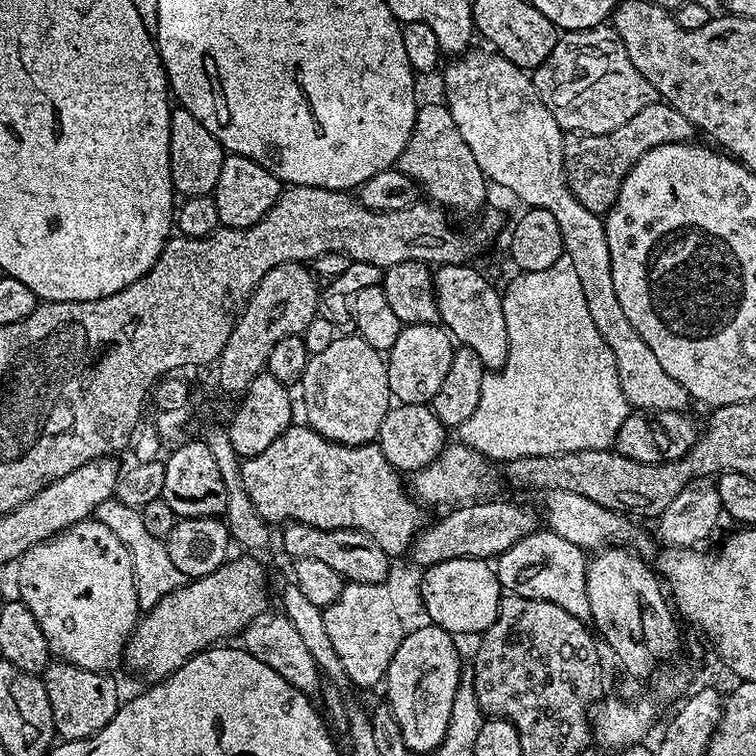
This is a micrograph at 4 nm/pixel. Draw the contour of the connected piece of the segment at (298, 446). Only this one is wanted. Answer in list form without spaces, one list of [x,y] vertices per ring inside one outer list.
[[[293,426],[286,429],[278,438],[274,438],[274,442],[270,442],[270,446],[266,446],[266,450],[262,450],[262,454],[247,457],[247,459],[239,465],[238,479],[246,490],[250,502],[254,504],[254,510],[258,510],[258,514],[263,520],[267,520],[269,525],[276,526],[277,524],[277,526],[283,526],[291,522],[294,524],[305,524],[307,528],[317,528],[318,530],[354,530],[355,532],[366,534],[369,541],[377,544],[390,558],[397,558],[396,556],[402,555],[403,552],[405,555],[405,553],[411,549],[413,540],[416,539],[422,528],[422,523],[420,524],[421,505],[413,499],[410,492],[410,497],[408,497],[408,492],[404,489],[403,482],[400,481],[400,479],[402,479],[401,473],[389,462],[386,454],[382,454],[380,445],[376,442],[371,444],[357,444],[355,446],[333,444],[331,440],[323,440],[321,436],[316,435],[316,433],[307,426],[301,426],[301,428],[299,428],[299,426]]]

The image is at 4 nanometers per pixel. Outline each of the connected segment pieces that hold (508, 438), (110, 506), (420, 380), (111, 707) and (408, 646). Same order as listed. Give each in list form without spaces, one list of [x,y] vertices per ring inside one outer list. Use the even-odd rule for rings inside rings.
[[[560,256],[554,266],[546,266],[546,270],[534,270],[533,272],[520,272],[505,287],[502,292],[502,314],[506,314],[506,330],[510,334],[510,354],[506,360],[506,366],[499,374],[485,374],[482,378],[482,398],[474,409],[474,414],[466,418],[458,429],[459,443],[465,444],[470,450],[474,450],[480,456],[489,461],[507,462],[514,458],[526,458],[527,456],[553,456],[554,454],[566,454],[567,452],[585,452],[591,448],[607,449],[615,441],[616,431],[622,426],[622,422],[630,414],[630,405],[622,394],[622,388],[618,382],[616,359],[606,346],[602,334],[598,334],[598,326],[594,326],[594,318],[590,318],[590,310],[586,307],[586,294],[582,294],[582,282],[578,282],[578,273],[574,271],[574,262],[570,262],[568,256]]]
[[[112,497],[99,504],[94,516],[117,535],[118,540],[122,541],[131,554],[135,596],[138,598],[141,611],[145,612],[153,608],[166,593],[172,593],[174,589],[187,583],[187,576],[182,574],[171,561],[165,541],[147,533],[139,509],[126,506],[121,500]]]
[[[426,324],[401,327],[398,342],[394,342],[394,346],[386,354],[388,389],[392,391],[393,397],[401,404],[431,402],[438,394],[442,382],[446,382],[453,351],[453,341],[443,327]]]
[[[63,662],[49,663],[44,669],[42,679],[46,686],[46,698],[50,698],[52,727],[61,741],[89,740],[110,722],[110,718],[114,718],[122,700],[116,697],[116,688],[106,677]]]
[[[424,622],[421,628],[416,628],[405,635],[404,641],[398,646],[394,658],[388,667],[386,689],[387,703],[392,709],[394,718],[399,722],[404,739],[404,747],[409,753],[424,752],[431,754],[444,740],[456,691],[462,683],[460,677],[460,652],[456,649],[453,633],[442,630],[438,625]]]

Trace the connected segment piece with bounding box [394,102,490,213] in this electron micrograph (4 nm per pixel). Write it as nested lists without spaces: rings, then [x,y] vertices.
[[[421,103],[417,107],[412,133],[394,167],[411,177],[423,191],[425,188],[429,201],[445,209],[457,208],[460,212],[479,213],[485,207],[484,199],[488,196],[488,188],[490,189],[489,181],[478,162],[474,162],[470,146],[466,146],[450,110],[443,103]]]

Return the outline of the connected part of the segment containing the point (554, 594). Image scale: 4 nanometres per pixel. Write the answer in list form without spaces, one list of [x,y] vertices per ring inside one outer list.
[[[537,530],[495,557],[494,567],[505,593],[527,600],[548,600],[554,606],[562,606],[566,614],[574,614],[574,618],[587,621],[592,615],[588,597],[589,563],[585,549],[574,546],[574,542],[566,542],[566,538],[551,530]]]

